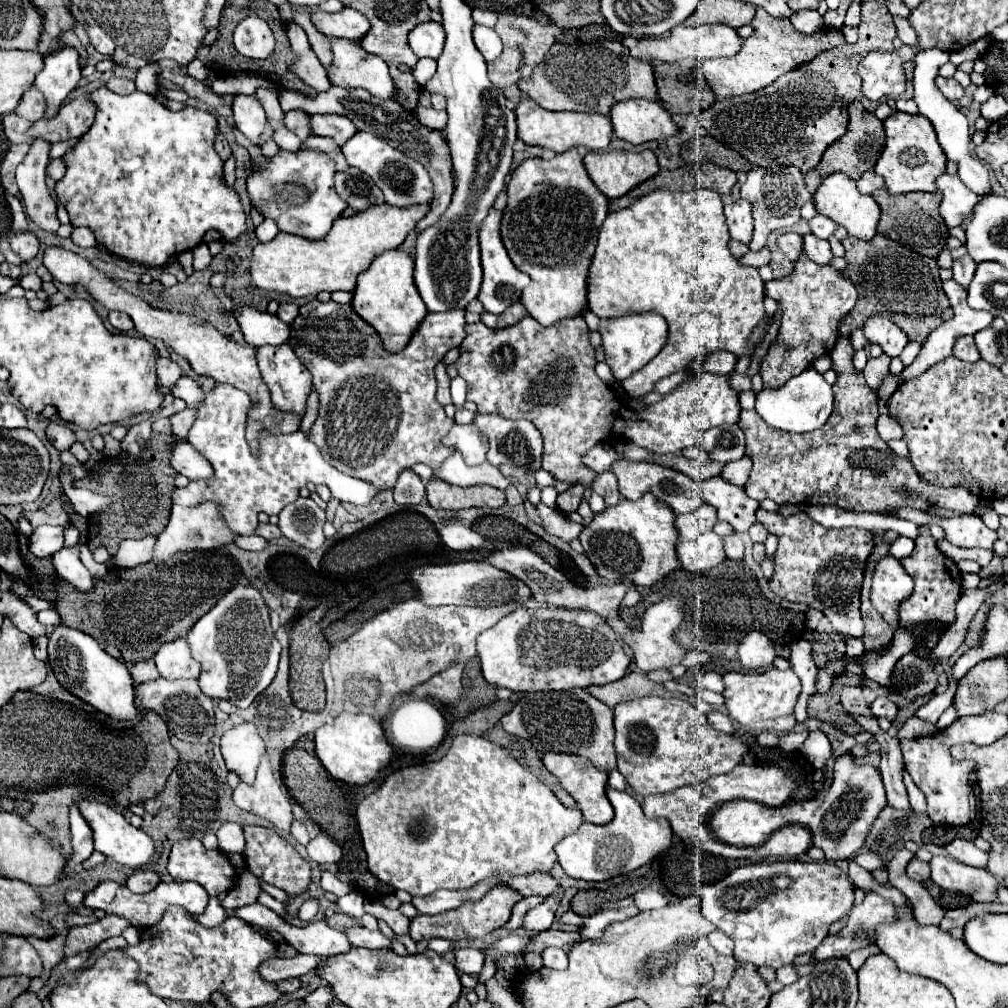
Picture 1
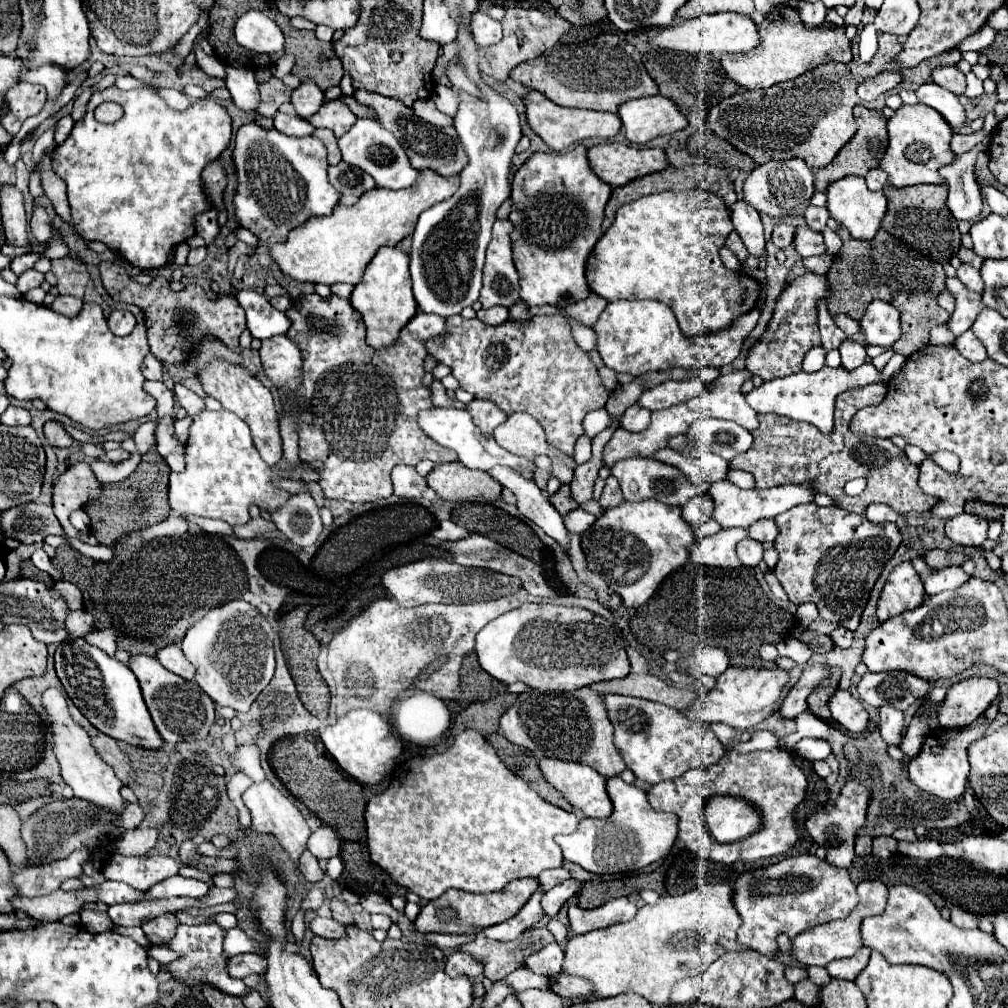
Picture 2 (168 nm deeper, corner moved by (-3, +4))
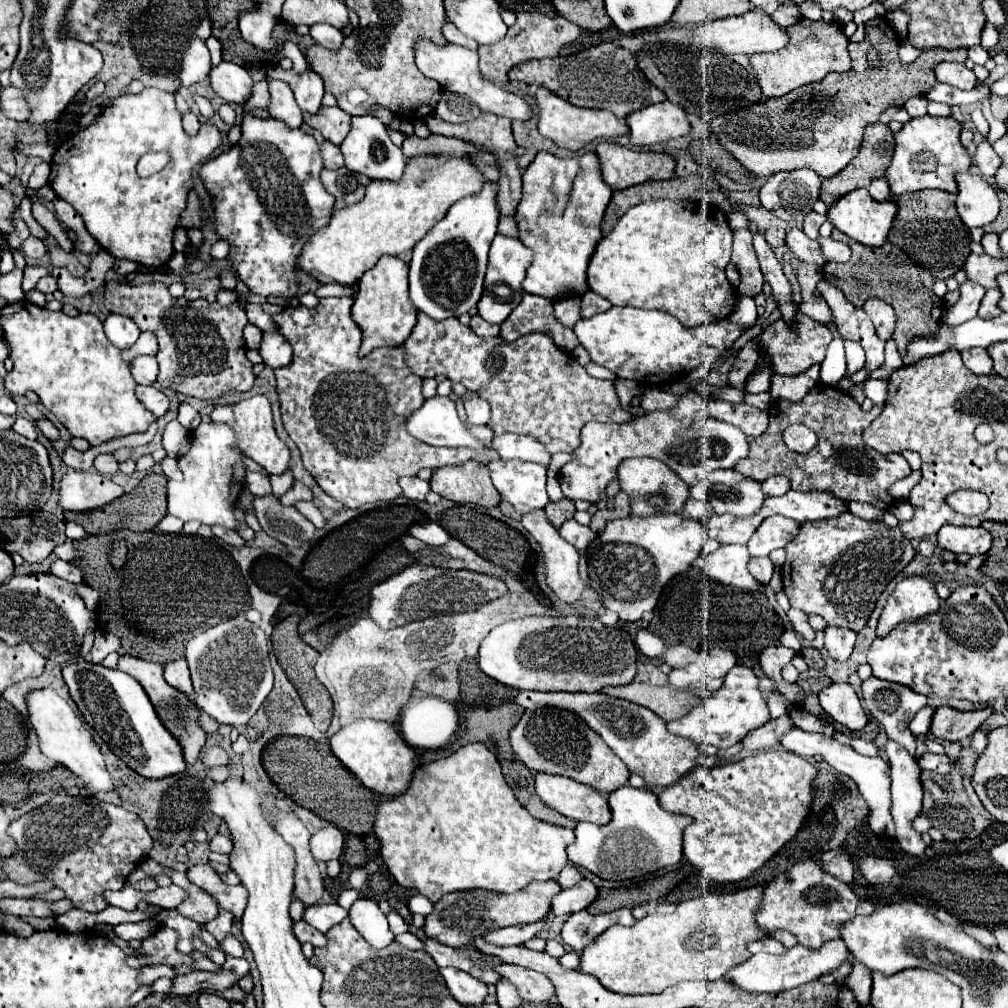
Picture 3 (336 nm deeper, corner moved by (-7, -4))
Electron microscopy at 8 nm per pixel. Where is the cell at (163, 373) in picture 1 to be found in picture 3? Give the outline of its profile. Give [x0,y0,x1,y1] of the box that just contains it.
[132,357,158,385]

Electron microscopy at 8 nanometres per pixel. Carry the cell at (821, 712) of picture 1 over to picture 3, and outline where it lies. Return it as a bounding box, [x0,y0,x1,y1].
[804,693,826,719]

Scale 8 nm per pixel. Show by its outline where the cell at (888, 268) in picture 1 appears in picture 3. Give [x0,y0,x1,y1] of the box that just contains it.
[822,229,944,353]

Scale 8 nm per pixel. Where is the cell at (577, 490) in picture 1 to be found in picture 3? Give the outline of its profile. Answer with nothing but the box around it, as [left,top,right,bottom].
[544,499,576,527]

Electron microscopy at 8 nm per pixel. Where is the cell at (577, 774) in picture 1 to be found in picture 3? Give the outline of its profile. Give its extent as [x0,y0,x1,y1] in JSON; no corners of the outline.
[536,773,612,825]

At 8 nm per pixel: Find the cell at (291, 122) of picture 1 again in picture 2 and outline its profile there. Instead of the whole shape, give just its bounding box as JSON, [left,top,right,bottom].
[292,79,324,119]

